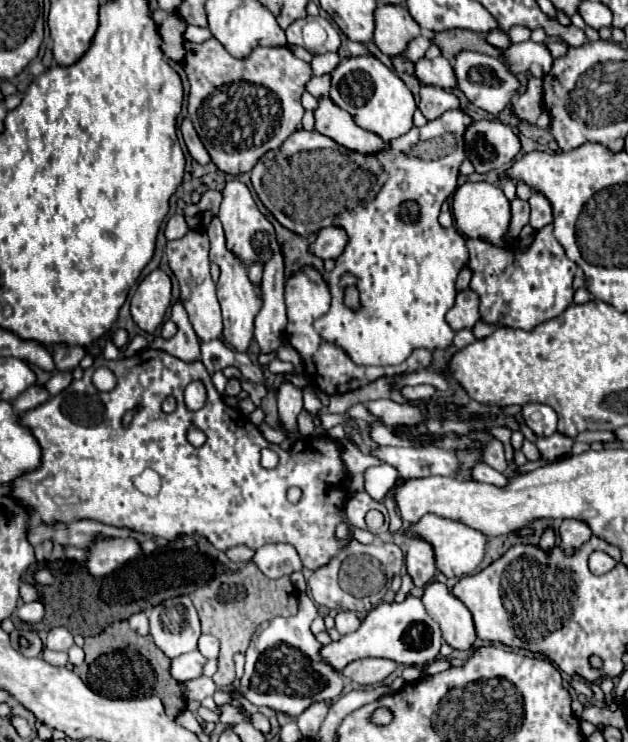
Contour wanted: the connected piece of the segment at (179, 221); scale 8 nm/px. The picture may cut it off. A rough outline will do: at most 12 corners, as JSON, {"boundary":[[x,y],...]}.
{"boundary":[[179,213],[167,221],[163,233],[167,239],[181,239],[189,227]]}

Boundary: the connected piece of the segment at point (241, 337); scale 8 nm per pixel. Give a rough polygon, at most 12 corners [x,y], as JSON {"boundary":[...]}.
{"boundary":[[217,215],[207,227],[209,259],[219,265],[223,339],[247,351],[259,289],[227,249]]}

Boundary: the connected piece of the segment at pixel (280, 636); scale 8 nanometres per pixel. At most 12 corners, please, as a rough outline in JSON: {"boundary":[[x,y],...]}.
{"boundary":[[299,613],[259,625],[245,673],[217,705],[243,697],[287,715],[331,701],[343,677],[319,663],[309,625]]}

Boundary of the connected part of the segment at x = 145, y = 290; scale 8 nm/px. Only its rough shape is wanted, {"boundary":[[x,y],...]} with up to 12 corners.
{"boundary":[[155,269],[131,297],[133,321],[153,335],[171,305],[171,279]]}

